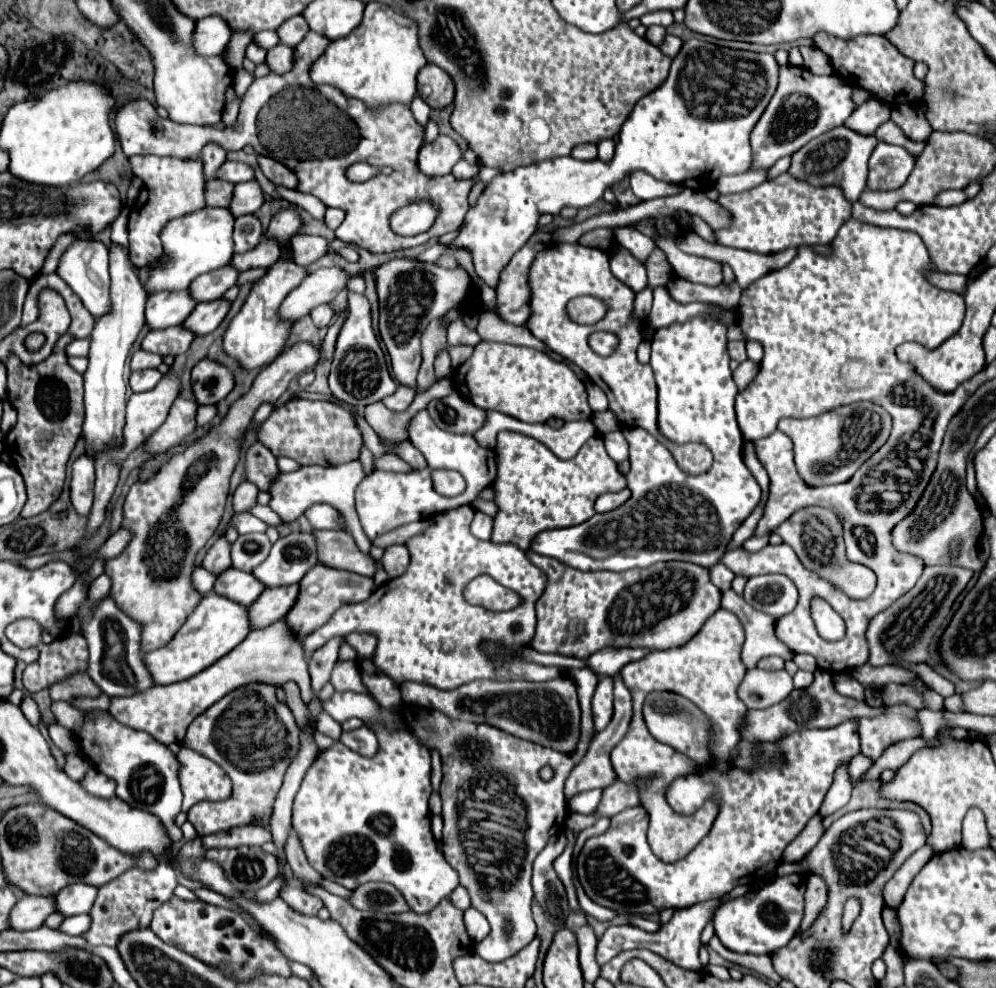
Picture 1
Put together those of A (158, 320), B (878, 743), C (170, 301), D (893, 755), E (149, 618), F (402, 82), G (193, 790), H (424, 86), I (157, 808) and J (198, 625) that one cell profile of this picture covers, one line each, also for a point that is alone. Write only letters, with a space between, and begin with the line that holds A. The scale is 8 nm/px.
A C
B
D
E
F
G
H
I
J

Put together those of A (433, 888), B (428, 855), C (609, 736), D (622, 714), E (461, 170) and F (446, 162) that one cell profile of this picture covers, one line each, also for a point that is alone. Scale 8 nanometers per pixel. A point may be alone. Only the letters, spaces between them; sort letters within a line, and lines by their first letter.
A B
C D
E
F

